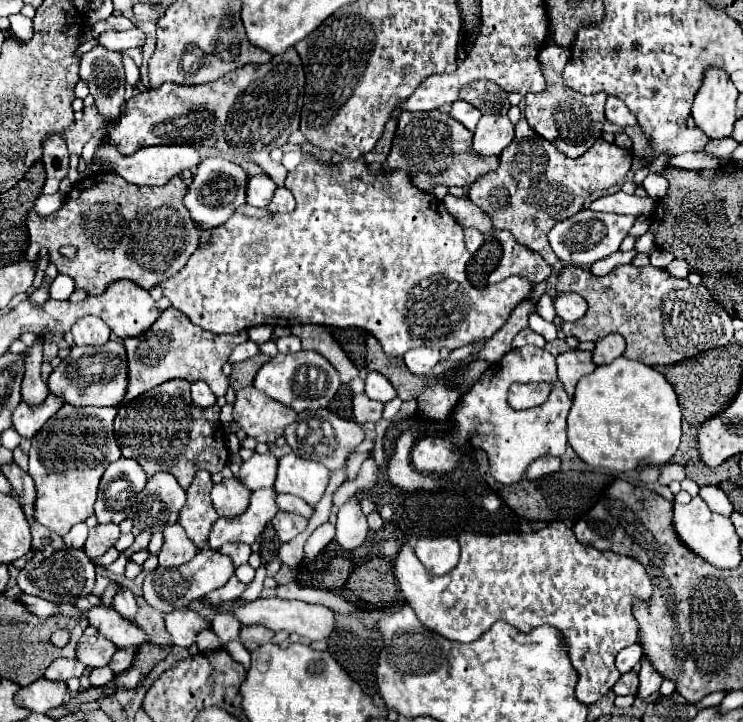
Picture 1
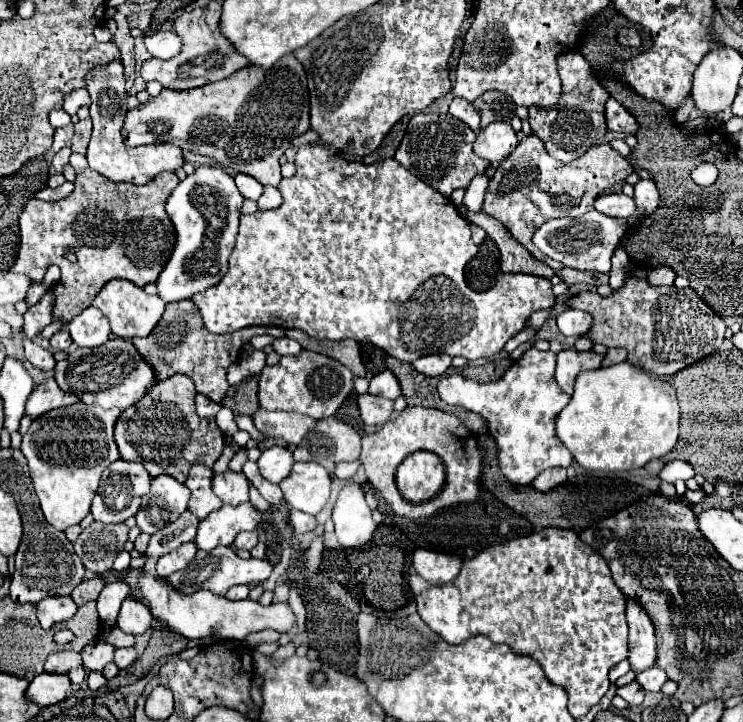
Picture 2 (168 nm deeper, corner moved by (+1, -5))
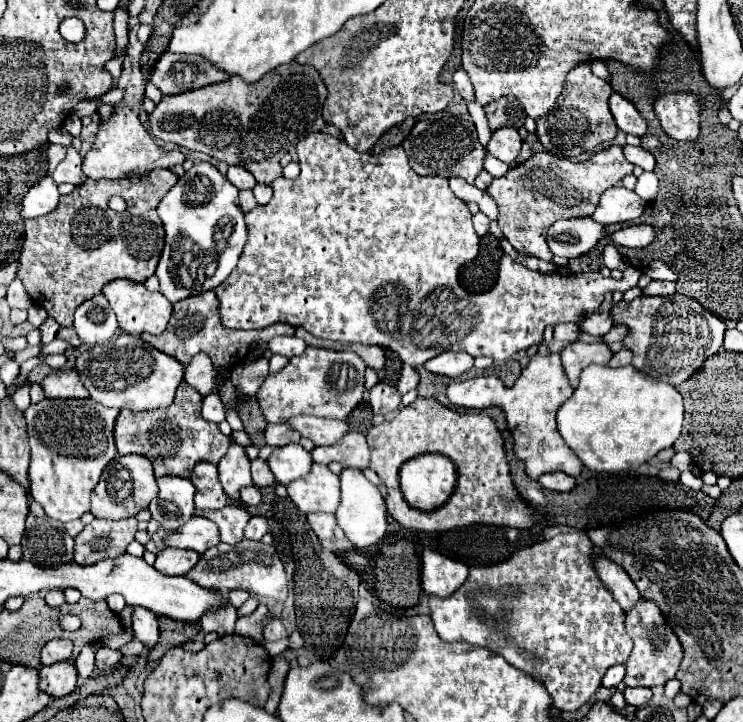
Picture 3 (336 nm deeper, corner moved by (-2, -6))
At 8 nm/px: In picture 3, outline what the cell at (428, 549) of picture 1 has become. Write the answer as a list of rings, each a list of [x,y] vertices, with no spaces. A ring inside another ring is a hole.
[[[426,550],[422,554],[422,588],[426,594],[448,598],[464,584],[466,578],[466,564],[432,550]]]

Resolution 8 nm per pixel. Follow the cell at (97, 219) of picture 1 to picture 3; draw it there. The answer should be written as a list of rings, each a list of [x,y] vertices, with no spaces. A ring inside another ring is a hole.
[[[152,170],[142,176],[120,180],[88,180],[84,186],[74,188],[72,194],[60,196],[58,208],[50,214],[26,220],[26,238],[20,254],[18,278],[24,282],[34,304],[44,308],[60,326],[70,328],[74,310],[80,306],[80,302],[92,298],[92,294],[98,294],[104,284],[118,278],[134,282],[144,282],[150,278],[164,248],[164,228],[156,214],[156,206],[160,198],[164,198],[164,194],[176,184],[176,180],[178,176],[170,170]],[[114,194],[120,194],[128,202],[128,208],[120,214],[108,208],[108,198]]]

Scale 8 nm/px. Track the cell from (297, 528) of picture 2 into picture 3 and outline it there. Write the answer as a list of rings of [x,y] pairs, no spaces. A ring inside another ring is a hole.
[[[308,514],[308,524],[316,532],[320,540],[330,540],[334,536],[336,528],[336,516],[334,514]]]

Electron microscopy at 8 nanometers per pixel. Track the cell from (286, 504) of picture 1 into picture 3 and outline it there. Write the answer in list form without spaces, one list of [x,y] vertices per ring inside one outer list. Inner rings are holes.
[[[260,458],[252,460],[252,480],[258,488],[264,488],[264,486],[270,486],[274,482],[274,474],[270,472],[268,464]]]

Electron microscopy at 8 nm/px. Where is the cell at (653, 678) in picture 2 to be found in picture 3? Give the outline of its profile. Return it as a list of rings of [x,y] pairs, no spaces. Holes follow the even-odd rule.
[[[640,596],[640,600],[626,612],[624,626],[626,626],[628,636],[634,642],[634,648],[626,662],[624,684],[630,688],[636,688],[636,686],[652,688],[652,686],[660,686],[660,684],[666,684],[668,680],[672,680],[680,668],[684,650],[682,650],[678,636],[674,634],[674,630],[666,622],[664,614],[660,612],[658,604]]]

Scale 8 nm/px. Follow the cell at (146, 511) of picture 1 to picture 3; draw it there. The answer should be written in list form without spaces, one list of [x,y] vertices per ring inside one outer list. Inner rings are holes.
[[[160,478],[158,496],[150,502],[152,518],[162,524],[164,530],[176,530],[192,518],[194,512],[194,484],[190,478]]]

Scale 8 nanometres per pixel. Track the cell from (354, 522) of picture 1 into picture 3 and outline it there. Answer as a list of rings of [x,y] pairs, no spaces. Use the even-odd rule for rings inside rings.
[[[344,468],[340,474],[342,480],[342,504],[336,510],[338,526],[346,532],[346,538],[356,546],[356,548],[368,548],[376,544],[388,528],[386,522],[386,502],[380,494],[380,490],[366,480],[362,470],[358,468]]]

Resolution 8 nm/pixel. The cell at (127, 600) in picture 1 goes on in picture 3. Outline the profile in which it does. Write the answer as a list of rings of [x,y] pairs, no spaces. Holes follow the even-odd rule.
[[[140,606],[134,608],[132,630],[134,630],[134,636],[140,638],[140,642],[144,642],[144,646],[148,646],[148,648],[154,648],[160,638],[156,614],[152,614],[150,610],[144,610]]]

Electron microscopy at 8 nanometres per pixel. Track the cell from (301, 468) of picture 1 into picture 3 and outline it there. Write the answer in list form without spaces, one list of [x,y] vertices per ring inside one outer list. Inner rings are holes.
[[[314,464],[308,476],[288,484],[288,496],[304,514],[334,514],[340,506],[340,478],[326,464]]]

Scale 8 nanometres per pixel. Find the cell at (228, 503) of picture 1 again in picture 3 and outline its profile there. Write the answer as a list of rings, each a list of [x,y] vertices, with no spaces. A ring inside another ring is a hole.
[[[232,442],[228,452],[222,456],[218,462],[218,472],[220,472],[220,482],[222,488],[230,498],[240,498],[240,488],[252,486],[250,478],[250,458],[246,454],[246,448],[240,446],[238,442]]]

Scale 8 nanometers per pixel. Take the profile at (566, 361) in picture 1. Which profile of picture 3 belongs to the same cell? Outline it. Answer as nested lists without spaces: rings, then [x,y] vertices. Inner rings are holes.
[[[578,340],[578,342],[568,344],[560,352],[560,356],[562,356],[562,368],[570,378],[570,386],[576,388],[580,372],[590,364],[608,364],[612,358],[612,352],[604,342],[588,344],[588,342]]]

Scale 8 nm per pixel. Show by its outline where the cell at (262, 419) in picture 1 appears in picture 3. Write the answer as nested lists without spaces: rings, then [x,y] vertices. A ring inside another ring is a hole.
[[[300,416],[292,418],[288,422],[294,430],[300,432],[300,436],[310,438],[316,446],[330,446],[338,442],[346,432],[348,424],[342,420],[332,420],[332,418],[316,418],[316,416]]]

